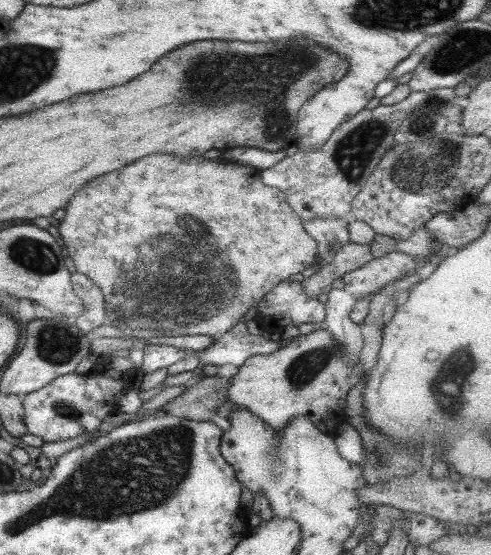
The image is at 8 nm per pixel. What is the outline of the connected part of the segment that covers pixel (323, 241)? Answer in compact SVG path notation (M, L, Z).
M316 218L302 223L303 230L316 242L317 259L315 264L318 267L331 262L335 252L347 243L347 221L343 219Z

